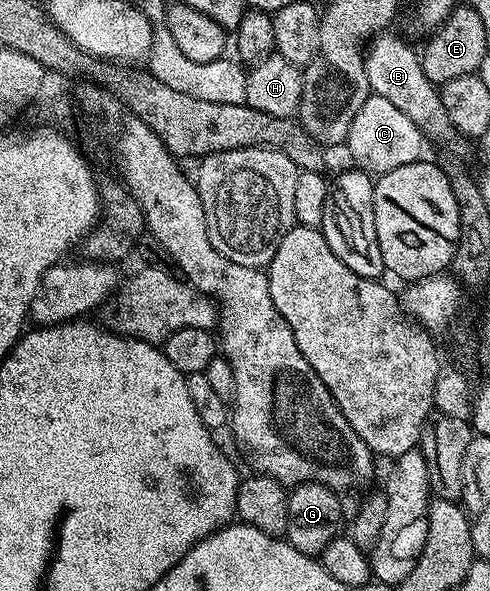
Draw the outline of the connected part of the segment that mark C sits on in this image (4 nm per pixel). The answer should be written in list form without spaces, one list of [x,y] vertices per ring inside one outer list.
[[[369,94],[366,102],[362,102],[362,110],[354,114],[354,122],[350,122],[346,143],[353,161],[363,171],[383,174],[421,159],[425,155],[426,137],[402,110],[398,110],[398,106],[393,106],[386,98]]]

